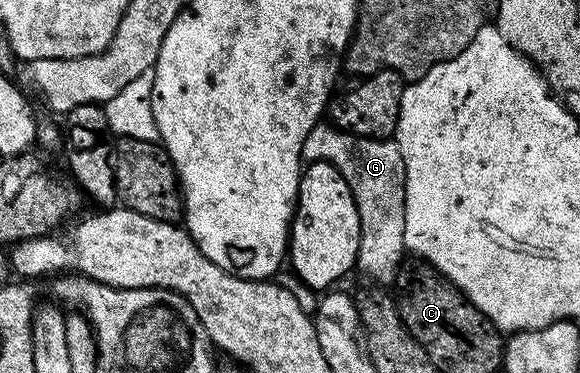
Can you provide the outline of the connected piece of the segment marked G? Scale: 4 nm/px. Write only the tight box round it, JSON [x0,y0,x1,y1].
[302,122,406,285]

